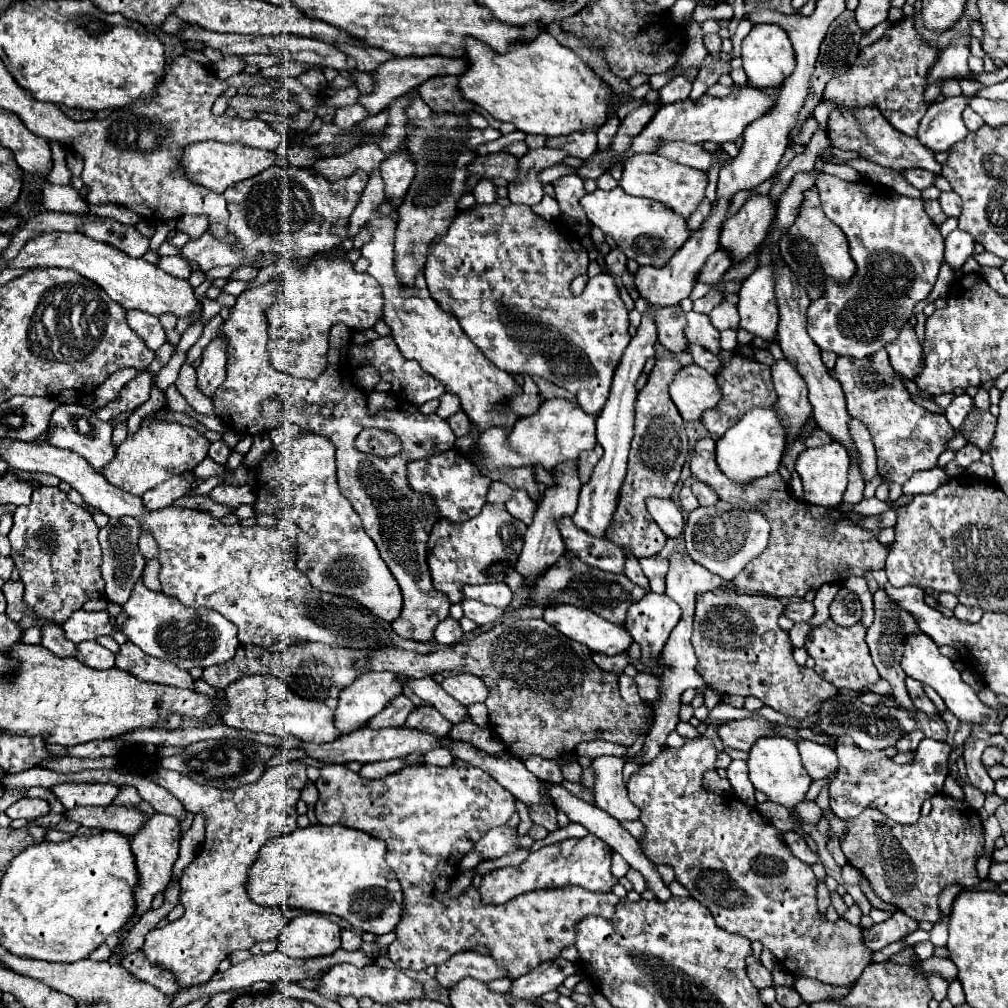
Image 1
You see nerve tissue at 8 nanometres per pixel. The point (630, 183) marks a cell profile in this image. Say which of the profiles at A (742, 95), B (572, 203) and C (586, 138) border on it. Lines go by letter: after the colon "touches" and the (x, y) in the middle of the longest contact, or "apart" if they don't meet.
A: touches (639, 152)
B: apart
C: apart

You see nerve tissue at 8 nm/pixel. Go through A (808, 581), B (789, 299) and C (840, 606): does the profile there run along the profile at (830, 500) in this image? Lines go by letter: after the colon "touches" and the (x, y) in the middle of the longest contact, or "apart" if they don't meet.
A: touches (820, 505)
B: touches (844, 448)
C: apart

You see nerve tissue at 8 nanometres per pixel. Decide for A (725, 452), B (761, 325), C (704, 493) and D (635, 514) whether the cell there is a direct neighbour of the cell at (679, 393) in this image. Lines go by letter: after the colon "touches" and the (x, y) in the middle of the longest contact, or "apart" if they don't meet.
A: apart
B: apart
C: apart
D: touches (670, 395)

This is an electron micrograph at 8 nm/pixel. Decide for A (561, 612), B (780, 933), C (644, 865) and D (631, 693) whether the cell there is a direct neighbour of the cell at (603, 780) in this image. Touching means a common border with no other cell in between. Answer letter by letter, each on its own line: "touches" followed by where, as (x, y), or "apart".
A: apart
B: touches (632, 802)
C: touches (606, 812)
D: apart

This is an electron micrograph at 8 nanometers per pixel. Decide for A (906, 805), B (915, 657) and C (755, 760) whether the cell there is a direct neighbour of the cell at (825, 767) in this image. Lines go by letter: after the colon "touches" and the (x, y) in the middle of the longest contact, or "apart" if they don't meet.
A: touches (837, 761)
B: apart
C: touches (802, 763)

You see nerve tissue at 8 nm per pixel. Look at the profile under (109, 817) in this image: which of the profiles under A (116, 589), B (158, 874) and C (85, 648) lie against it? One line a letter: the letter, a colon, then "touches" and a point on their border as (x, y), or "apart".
A: apart
B: touches (140, 829)
C: apart

